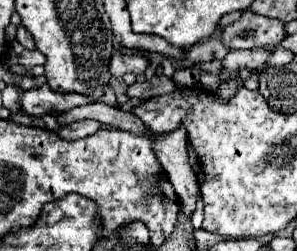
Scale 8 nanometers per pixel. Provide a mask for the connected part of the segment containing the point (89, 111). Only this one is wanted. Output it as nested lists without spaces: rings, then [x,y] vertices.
[[[91,103],[91,105],[83,105],[83,107],[75,107],[71,109],[69,113],[61,113],[57,115],[59,123],[61,125],[69,125],[73,121],[79,121],[79,119],[97,119],[105,125],[111,125],[111,127],[117,127],[117,129],[125,129],[125,131],[131,131],[131,133],[149,133],[145,123],[131,111],[123,111],[121,107],[109,107],[105,103]]]

